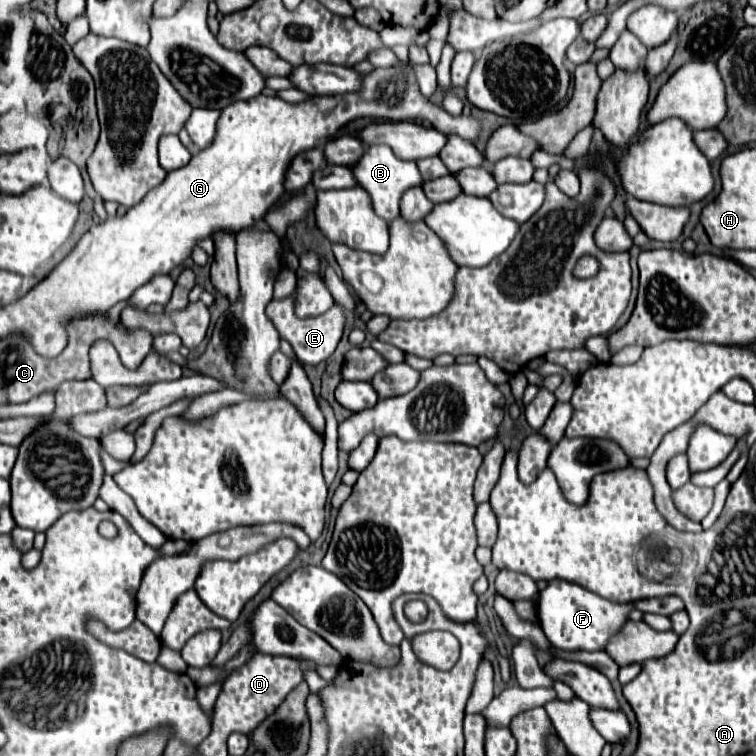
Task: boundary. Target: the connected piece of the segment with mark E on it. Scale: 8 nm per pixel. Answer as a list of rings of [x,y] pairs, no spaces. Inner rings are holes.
[[[293,294],[287,298],[281,298],[281,300],[271,300],[267,304],[267,316],[271,318],[275,328],[279,330],[281,338],[285,338],[293,346],[299,362],[311,364],[311,366],[325,362],[335,352],[335,348],[343,336],[343,328],[345,328],[345,312],[337,304],[333,304],[333,308],[329,308],[325,314],[321,314],[317,318],[295,316],[295,296]]]

